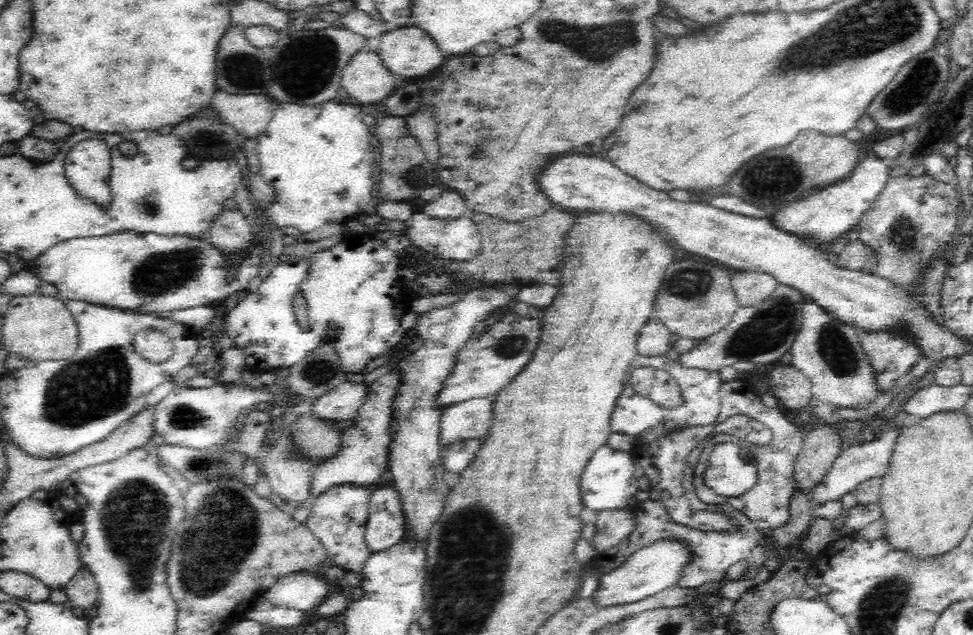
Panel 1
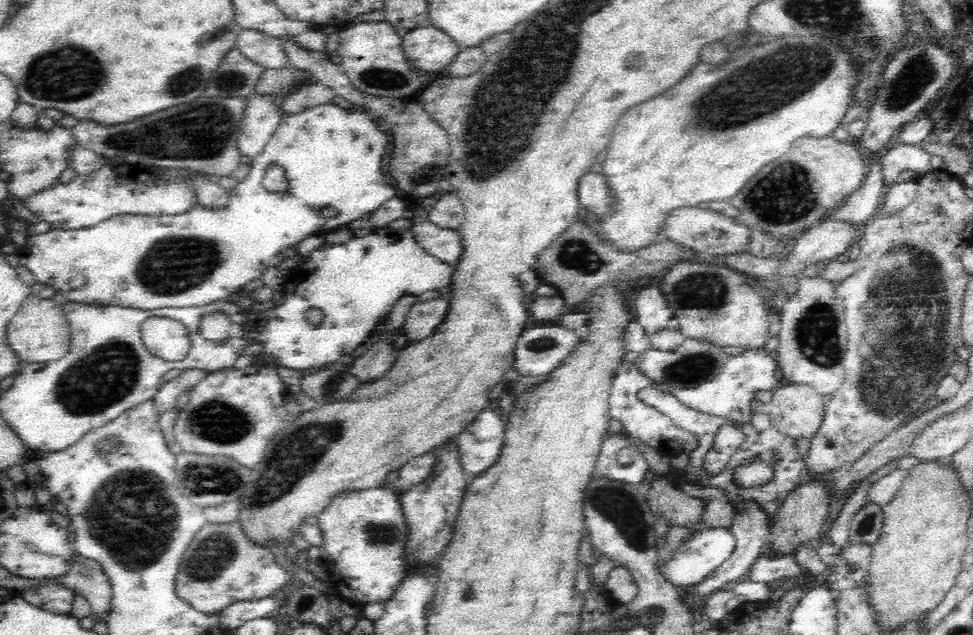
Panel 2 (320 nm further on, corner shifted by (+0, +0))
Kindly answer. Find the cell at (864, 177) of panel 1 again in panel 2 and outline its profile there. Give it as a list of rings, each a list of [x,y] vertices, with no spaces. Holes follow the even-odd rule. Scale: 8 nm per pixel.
[[[897,144],[896,147],[889,149],[879,160],[883,182],[882,198],[887,189],[897,183],[897,178],[901,172],[911,170],[916,173],[915,177],[919,178],[932,171],[932,162],[930,162],[932,155],[924,149],[923,145]]]

